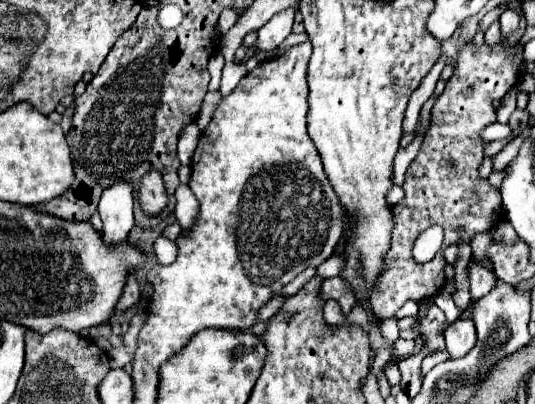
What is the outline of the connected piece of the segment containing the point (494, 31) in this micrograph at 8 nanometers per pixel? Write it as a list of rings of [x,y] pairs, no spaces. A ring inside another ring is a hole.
[[[496,20],[493,22],[484,35],[484,41],[488,46],[494,46],[500,42],[500,22]]]

